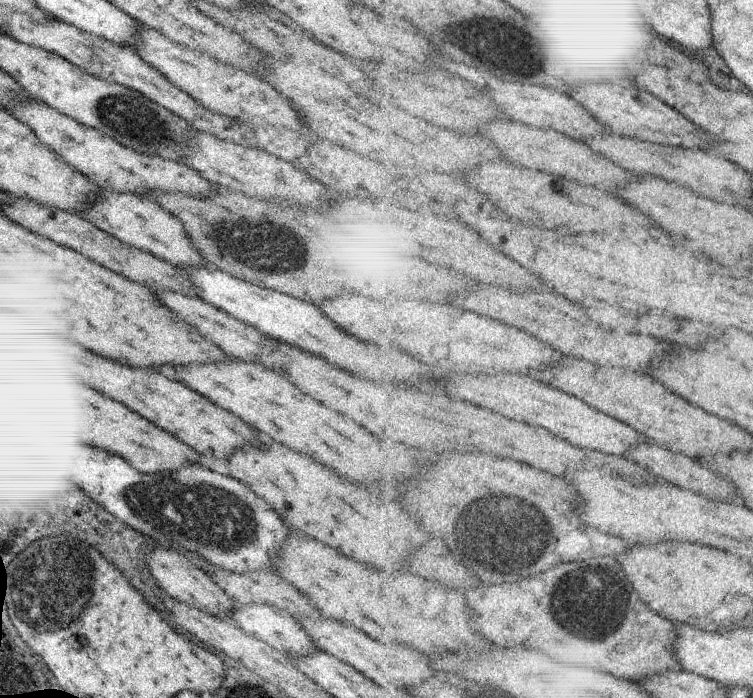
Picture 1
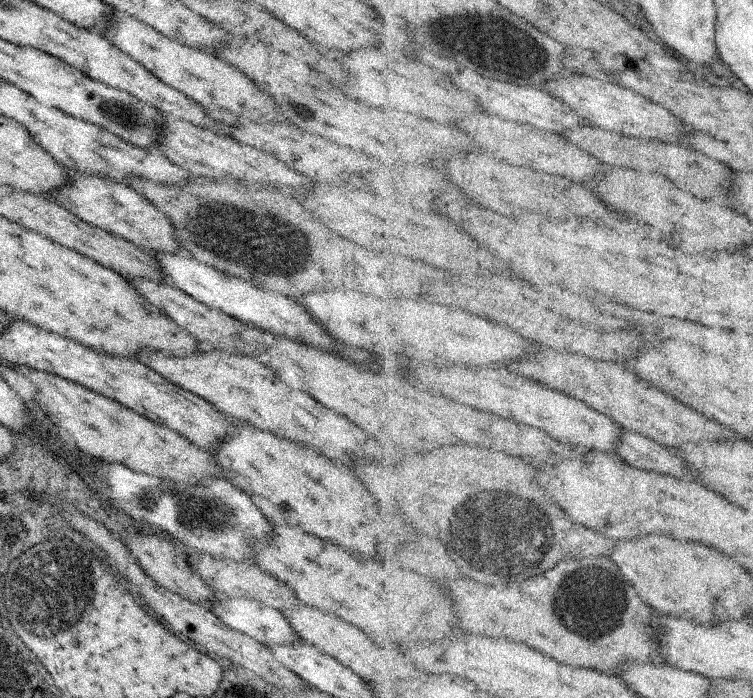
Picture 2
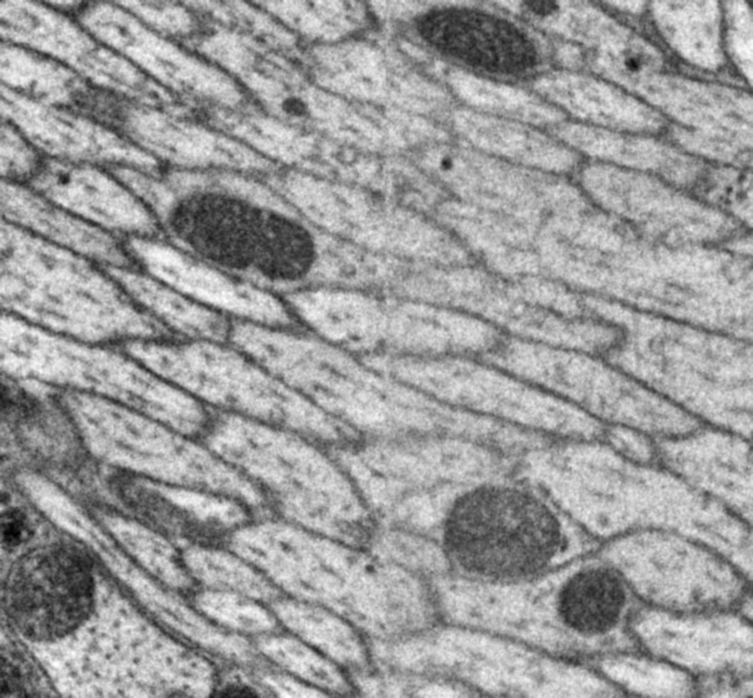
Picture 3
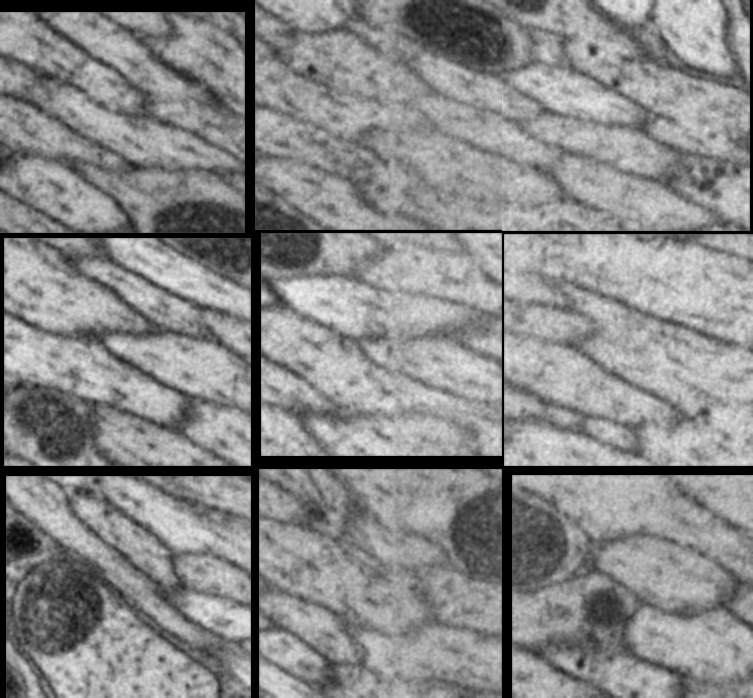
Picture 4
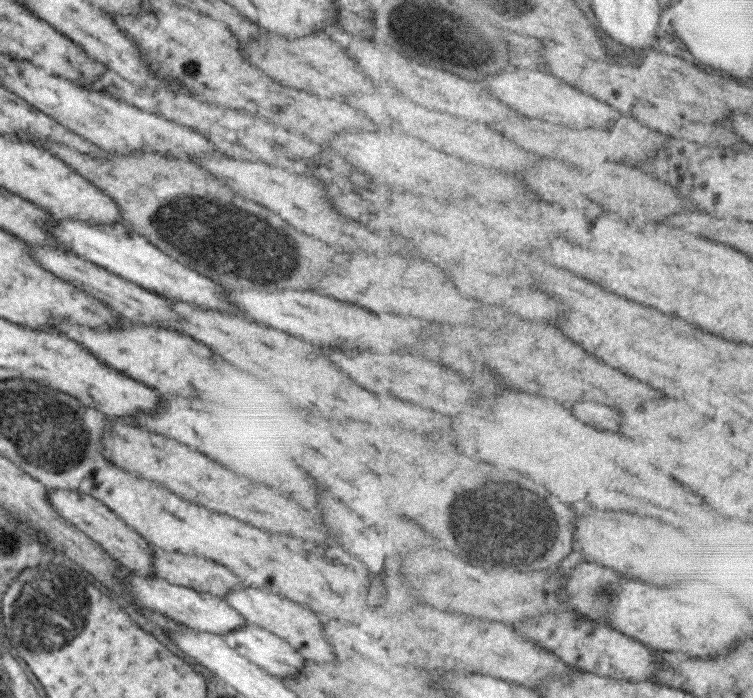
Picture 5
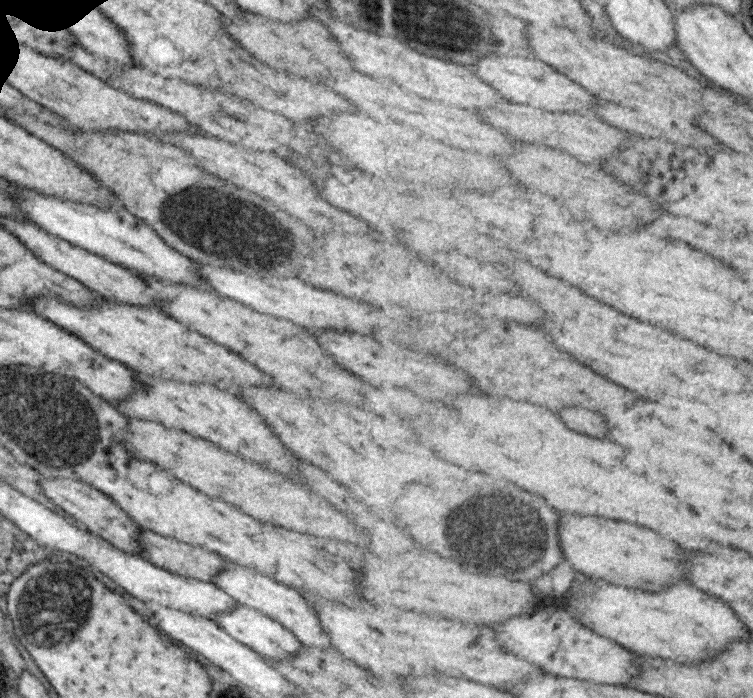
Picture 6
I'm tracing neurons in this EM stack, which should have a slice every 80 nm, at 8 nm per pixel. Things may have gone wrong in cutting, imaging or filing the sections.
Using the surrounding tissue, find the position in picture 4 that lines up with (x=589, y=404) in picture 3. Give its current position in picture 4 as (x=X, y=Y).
(x=591, y=404)

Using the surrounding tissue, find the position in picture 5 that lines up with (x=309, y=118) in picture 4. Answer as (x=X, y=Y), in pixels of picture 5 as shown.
(x=301, y=130)

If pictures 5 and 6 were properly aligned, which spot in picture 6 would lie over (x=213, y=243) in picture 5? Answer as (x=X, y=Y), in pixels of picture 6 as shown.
(x=218, y=234)

